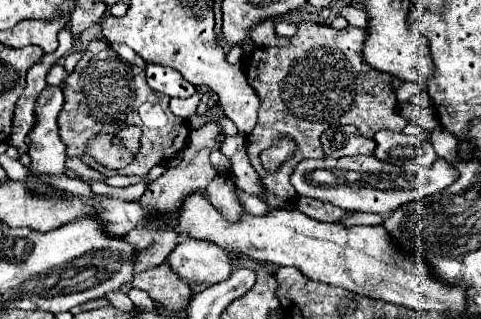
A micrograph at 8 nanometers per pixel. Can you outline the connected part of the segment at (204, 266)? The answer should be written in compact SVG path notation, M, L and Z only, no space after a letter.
M186 239L176 245L166 261L190 283L220 283L234 273L234 259L238 257L240 253L230 253L228 249L222 249L222 245Z

